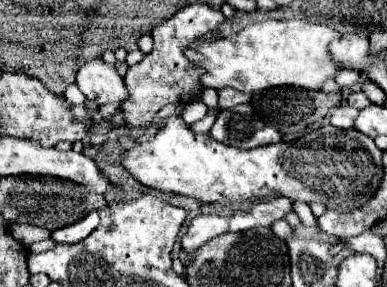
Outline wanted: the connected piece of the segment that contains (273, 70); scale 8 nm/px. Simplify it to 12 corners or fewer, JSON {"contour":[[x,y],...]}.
{"contour":[[291,19],[203,41],[203,87],[321,89],[327,25]]}

